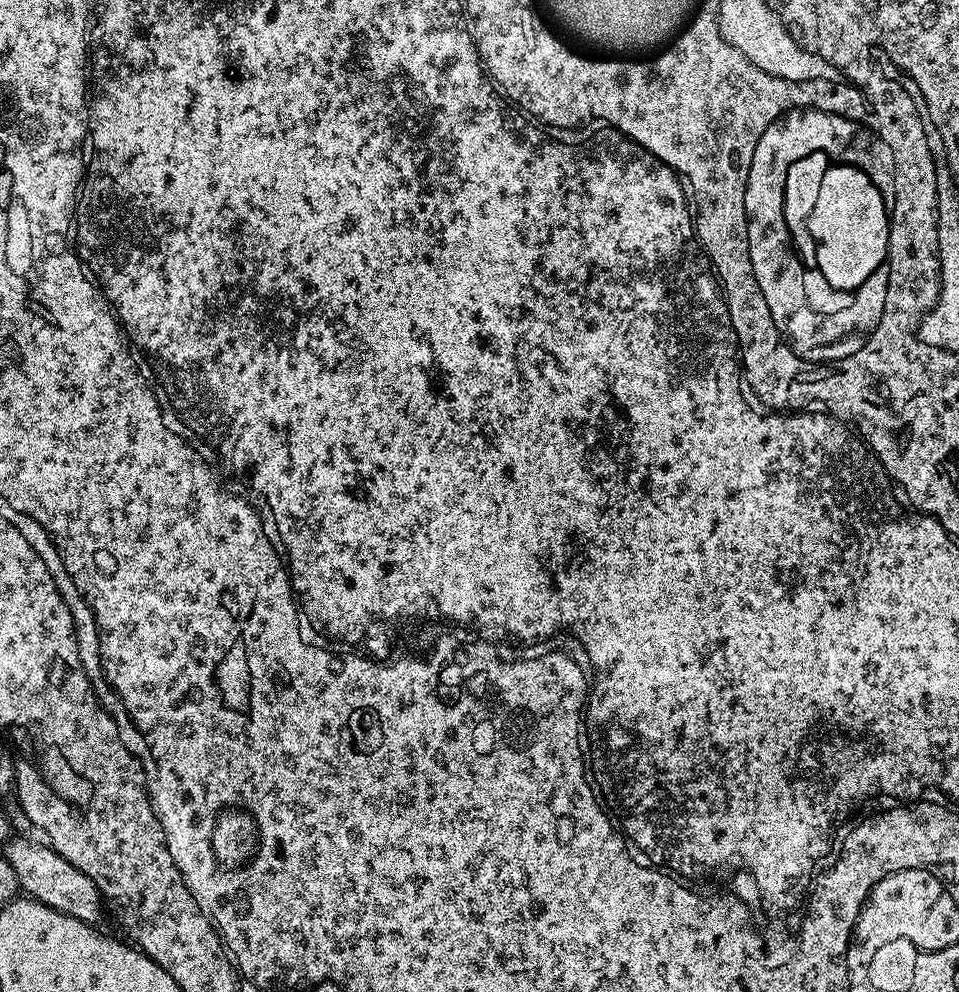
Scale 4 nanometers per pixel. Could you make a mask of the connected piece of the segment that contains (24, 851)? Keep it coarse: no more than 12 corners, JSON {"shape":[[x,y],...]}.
{"shape":[[47,843],[2,848],[31,899],[95,925],[96,883]]}

